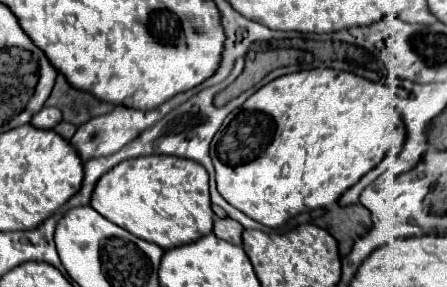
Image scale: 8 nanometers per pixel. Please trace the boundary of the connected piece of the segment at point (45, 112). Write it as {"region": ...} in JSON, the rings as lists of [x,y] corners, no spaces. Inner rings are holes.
{"region":[[[43,107],[39,113],[33,115],[31,125],[39,129],[53,129],[61,121],[61,111],[57,107]]]}

